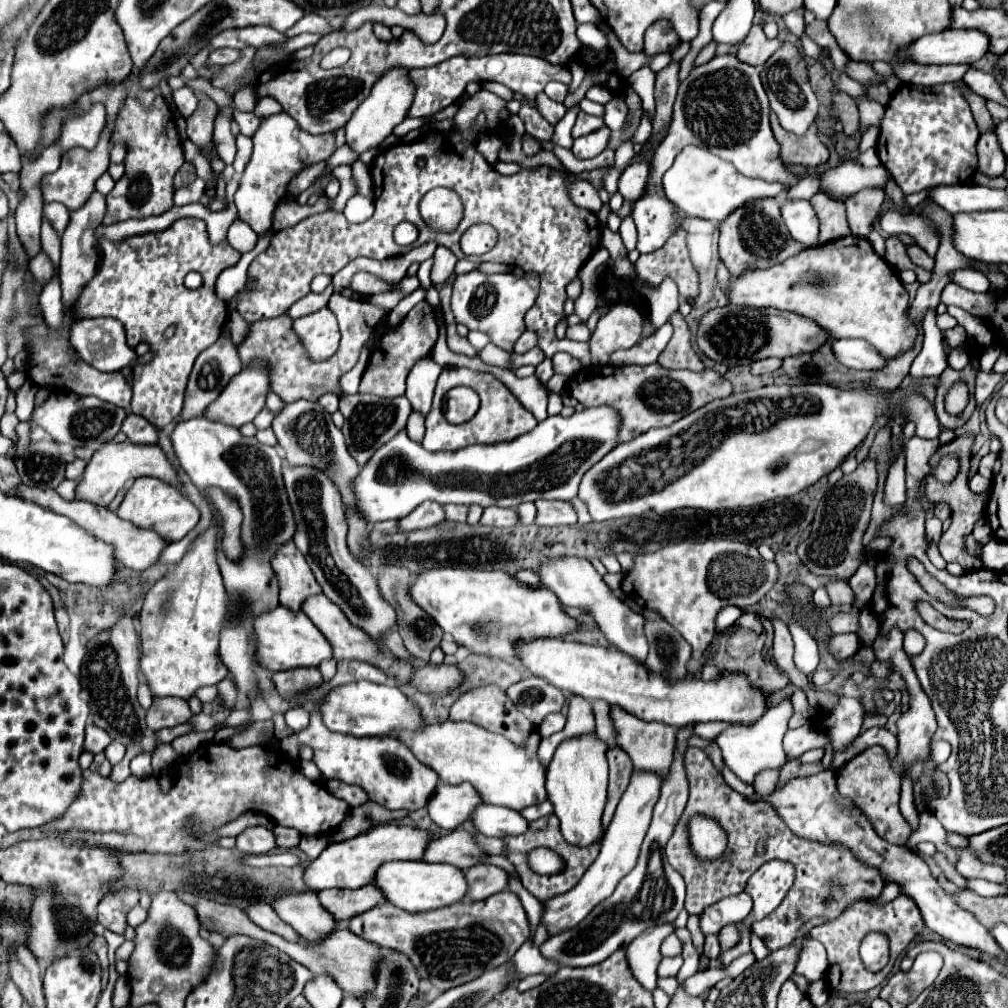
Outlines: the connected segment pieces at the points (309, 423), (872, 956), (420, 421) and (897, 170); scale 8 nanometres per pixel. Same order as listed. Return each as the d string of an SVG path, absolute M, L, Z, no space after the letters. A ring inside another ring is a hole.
M298 399L294 403L284 405L272 421L272 429L274 435L278 439L278 445L284 451L286 461L296 467L296 465L310 465L316 467L320 471L324 471L340 489L342 493L342 501L344 507L354 509L354 495L350 491L350 481L358 475L360 467L358 463L350 457L346 443L344 443L344 435L342 431L332 423L330 413L326 413L316 401L308 401L308 399Z
M872 931L860 943L860 957L868 971L880 971L888 963L888 937L884 933Z
M412 413L406 425L406 431L410 439L416 439L420 443L424 439L424 417L420 417L420 413Z
M944 83L944 85L934 85L934 87L902 85L892 95L886 115L880 123L880 137L878 137L876 151L878 151L882 165L894 175L898 187L906 195L910 195L910 193L918 193L926 187L966 183L974 175L974 171L977 171L976 144L979 137L980 132L972 117L972 111L970 111L968 101L964 99L962 87L958 83Z

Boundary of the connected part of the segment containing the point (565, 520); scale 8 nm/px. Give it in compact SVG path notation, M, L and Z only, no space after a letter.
M538 499L536 501L536 525L574 525L576 523L576 513L568 501L546 501Z

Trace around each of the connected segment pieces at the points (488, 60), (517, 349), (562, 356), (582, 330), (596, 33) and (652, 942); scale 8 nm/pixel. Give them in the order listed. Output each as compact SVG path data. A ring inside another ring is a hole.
M500 53L500 55L484 55L484 57L452 57L446 59L444 63L438 63L436 67L424 67L424 69L410 69L408 77L412 85L416 87L414 93L414 103L408 111L408 117L428 117L446 105L458 101L470 81L476 83L486 83L486 81L498 81L506 85L512 91L520 91L528 99L534 99L536 93L540 93L550 81L560 81L560 83L570 83L570 69L552 65L540 57L532 55L514 55L514 53Z
M524 331L514 345L514 353L526 353L528 349L532 349L536 345L538 345L538 335L534 331Z
M556 353L552 357L552 363L554 363L554 373L566 375L566 377L572 377L572 375L576 375L576 371L580 371L578 359L574 359L568 353Z
M570 325L568 327L568 331L566 331L566 337L568 339L574 339L574 341L588 341L588 337L590 337L590 331L588 331L588 327L586 325Z
M582 23L578 25L576 29L576 35L580 39L582 45L586 47L594 47L594 49L608 49L608 41L606 41L606 35L594 25L594 23Z
M660 925L660 927L650 927L644 931L644 935L638 935L628 947L626 947L626 959L632 975L636 981L648 989L656 989L656 967L660 965L662 953L660 953L660 943L664 937L674 933L674 925Z

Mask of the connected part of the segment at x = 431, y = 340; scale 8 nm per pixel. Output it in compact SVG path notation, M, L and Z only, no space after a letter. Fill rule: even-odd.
M422 301L418 303L396 329L390 329L378 340L378 347L374 349L366 373L360 383L360 393L370 393L378 397L400 397L406 389L406 377L410 369L420 361L430 357L434 345L438 341L438 323L434 317L432 307Z

